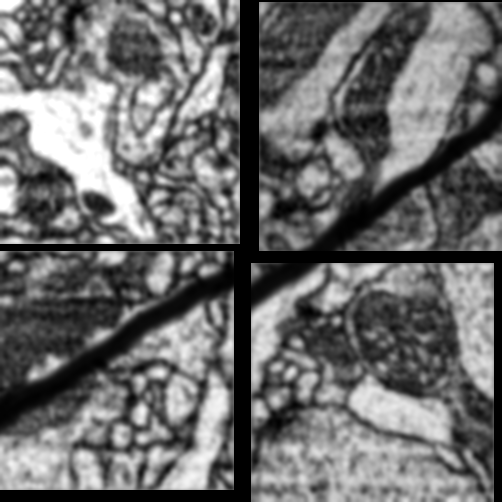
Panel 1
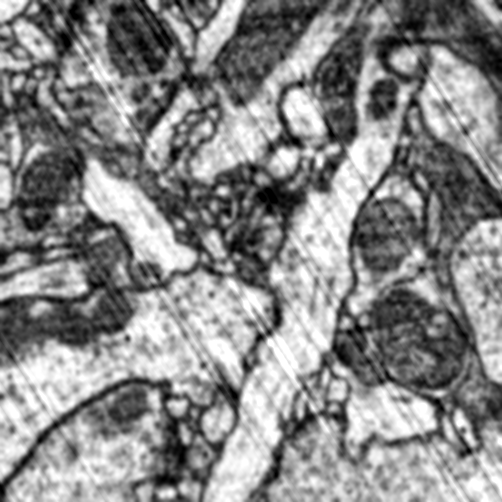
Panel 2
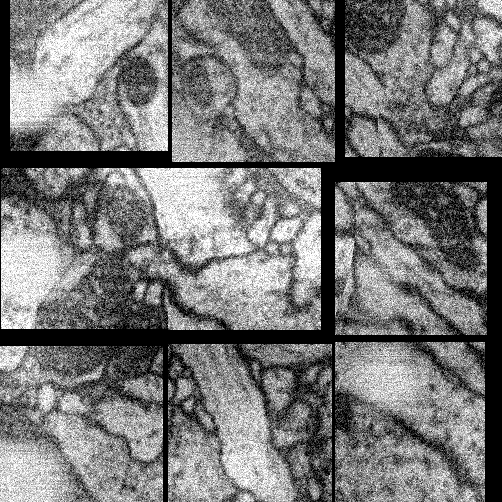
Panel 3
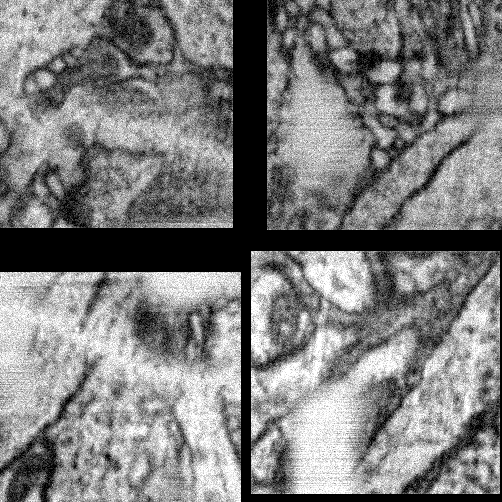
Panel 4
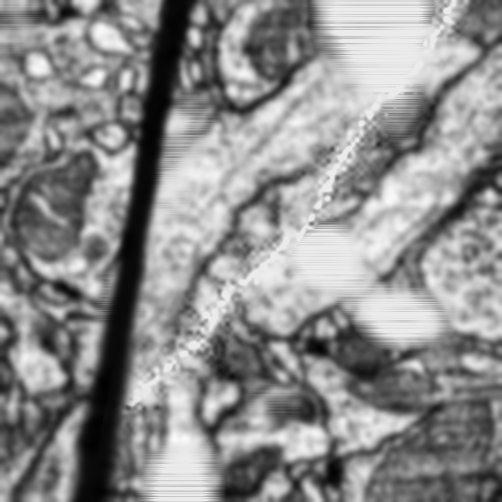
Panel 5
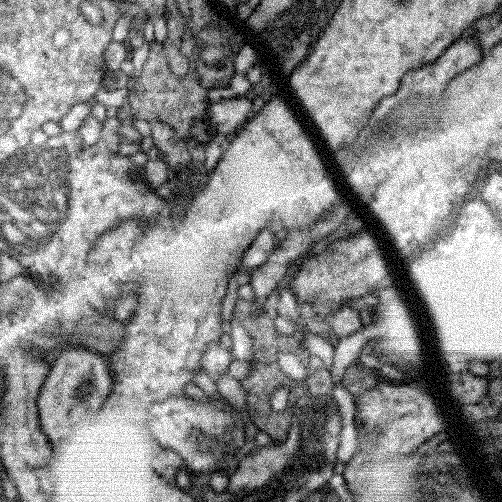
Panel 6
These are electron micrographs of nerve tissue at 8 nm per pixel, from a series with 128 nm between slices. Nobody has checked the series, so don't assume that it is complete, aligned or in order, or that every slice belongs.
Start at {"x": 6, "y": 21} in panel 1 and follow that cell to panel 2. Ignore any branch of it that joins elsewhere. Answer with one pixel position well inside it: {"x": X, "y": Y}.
{"x": 29, "y": 35}

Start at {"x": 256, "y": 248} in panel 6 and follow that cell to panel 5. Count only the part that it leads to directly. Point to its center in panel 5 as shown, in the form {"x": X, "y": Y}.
{"x": 226, "y": 268}

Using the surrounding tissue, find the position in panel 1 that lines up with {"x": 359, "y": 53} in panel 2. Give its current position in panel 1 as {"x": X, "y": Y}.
{"x": 382, "y": 76}

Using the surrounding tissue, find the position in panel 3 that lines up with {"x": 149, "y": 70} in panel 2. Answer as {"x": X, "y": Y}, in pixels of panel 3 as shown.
{"x": 365, "y": 45}

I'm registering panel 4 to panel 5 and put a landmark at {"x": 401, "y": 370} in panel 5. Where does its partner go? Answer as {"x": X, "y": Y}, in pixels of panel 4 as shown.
{"x": 134, "y": 93}

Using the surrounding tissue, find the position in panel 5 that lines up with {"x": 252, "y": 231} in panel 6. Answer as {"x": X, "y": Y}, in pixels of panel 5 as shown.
{"x": 196, "y": 254}

